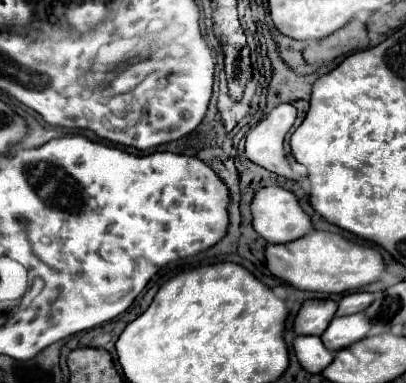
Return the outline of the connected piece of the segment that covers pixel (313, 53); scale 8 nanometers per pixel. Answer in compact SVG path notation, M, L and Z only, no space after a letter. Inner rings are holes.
M351 20L343 30L323 40L309 42L307 48L303 50L303 58L307 64L317 64L317 62L329 64L341 56L353 54L367 46L369 46L369 36L365 24L361 20Z

